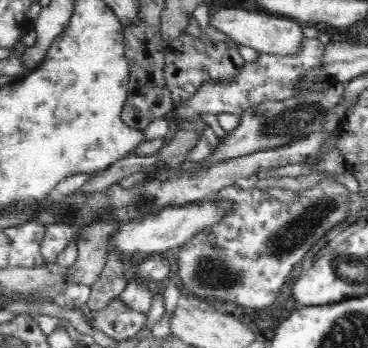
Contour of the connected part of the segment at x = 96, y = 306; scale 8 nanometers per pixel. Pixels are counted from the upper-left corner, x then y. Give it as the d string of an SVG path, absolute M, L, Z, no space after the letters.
M110 249L106 257L106 266L100 279L91 285L91 295L87 301L88 307L96 311L104 309L112 299L121 297L129 280L123 271L122 255Z

